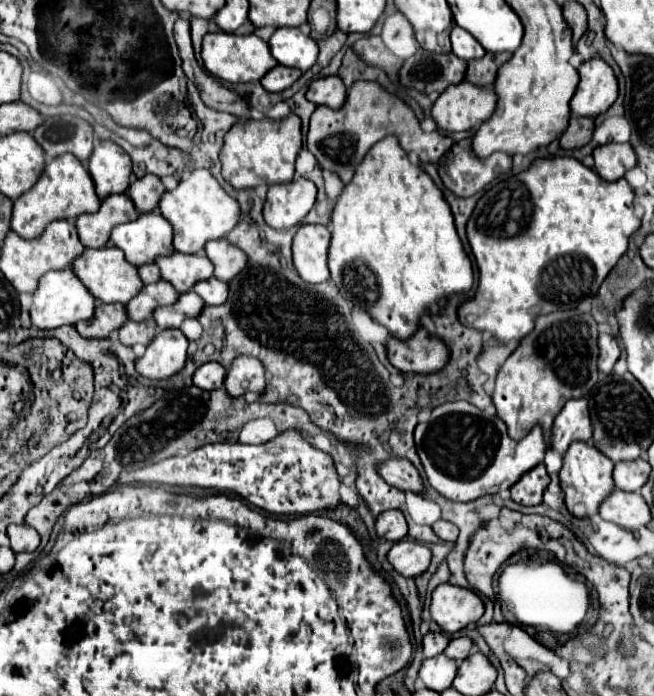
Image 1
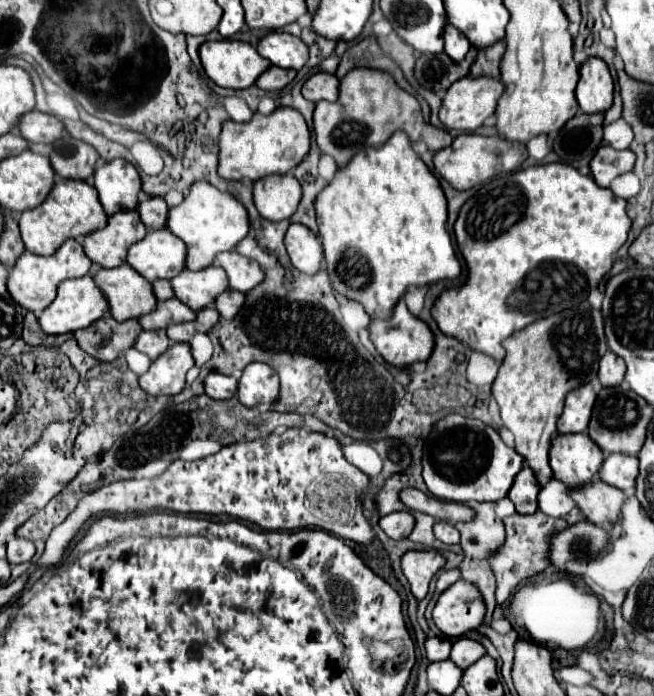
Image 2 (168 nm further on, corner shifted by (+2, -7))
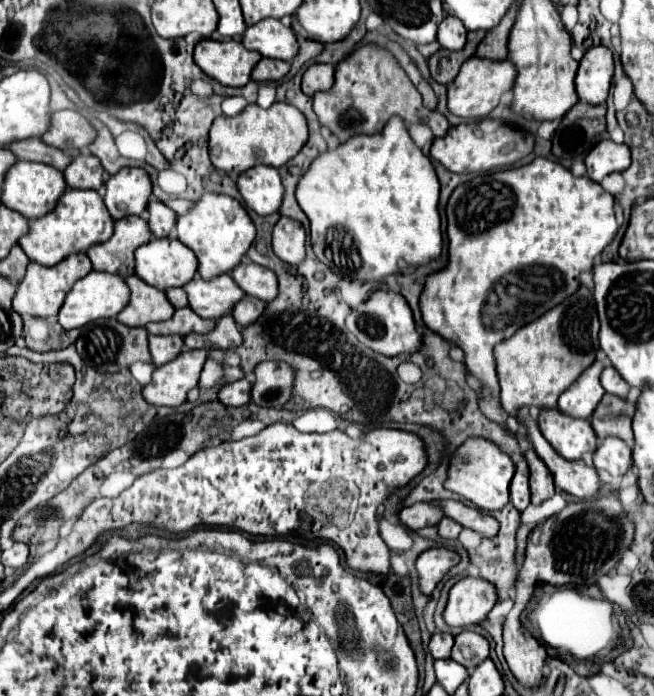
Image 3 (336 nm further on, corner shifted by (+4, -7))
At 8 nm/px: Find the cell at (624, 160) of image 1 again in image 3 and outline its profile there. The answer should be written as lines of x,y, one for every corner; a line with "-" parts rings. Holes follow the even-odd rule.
600,140
584,158
586,174
594,182
602,182
610,172
624,172
630,166
630,150
626,144

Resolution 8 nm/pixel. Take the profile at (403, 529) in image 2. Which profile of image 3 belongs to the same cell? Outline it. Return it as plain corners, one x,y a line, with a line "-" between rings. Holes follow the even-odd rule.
418,502
414,506
408,506
400,512
402,524
406,524
410,530
420,530
424,526
436,526
442,520
442,508
436,506
436,502

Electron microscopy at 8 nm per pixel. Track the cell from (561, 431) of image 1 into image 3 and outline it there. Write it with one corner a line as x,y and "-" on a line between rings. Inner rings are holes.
596,360
594,366
590,366
578,378
578,382
574,382
574,386
570,386
560,394
558,408
576,418
590,418
590,414
604,396
604,388
600,384
600,374
604,368
606,364

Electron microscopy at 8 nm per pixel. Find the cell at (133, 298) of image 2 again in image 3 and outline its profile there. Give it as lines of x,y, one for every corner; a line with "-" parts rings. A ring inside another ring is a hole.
138,276
126,278
130,286
130,304
116,316
122,324
130,328
144,328
150,322
164,322
174,314
174,306
168,302
166,294
146,282
142,282

